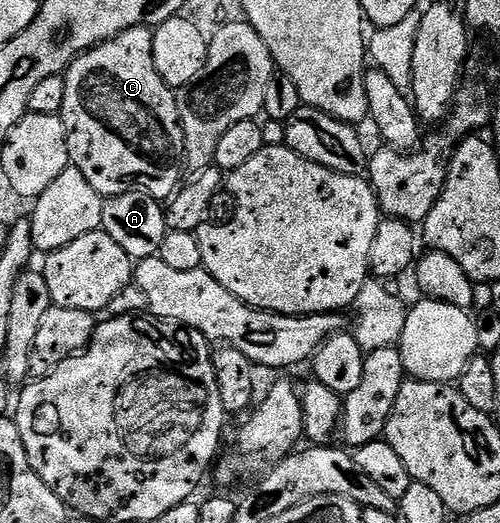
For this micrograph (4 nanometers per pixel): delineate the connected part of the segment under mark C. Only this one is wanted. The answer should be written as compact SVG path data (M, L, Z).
M146 25L127 29L76 57L62 74L65 103L61 116L71 165L79 169L81 175L89 179L93 191L105 199L136 192L148 193L163 203L175 196L184 180L184 166L175 165L175 160L183 157L183 128L177 111L177 93L165 83L165 79L161 79L153 63L154 38L154 32Z

